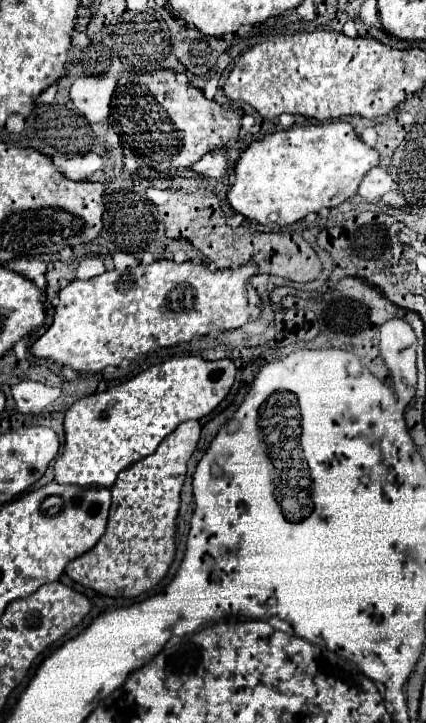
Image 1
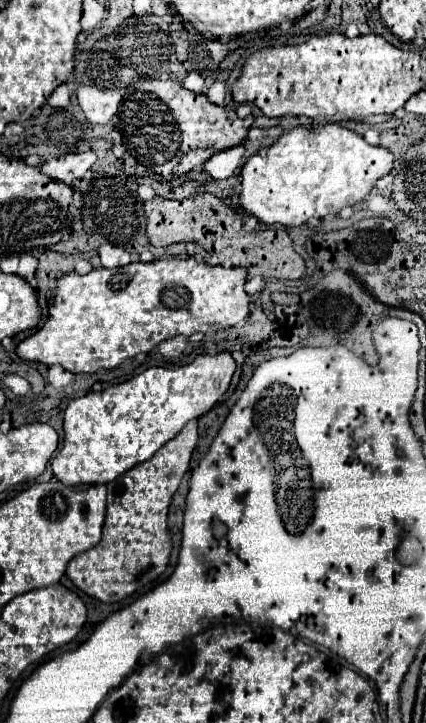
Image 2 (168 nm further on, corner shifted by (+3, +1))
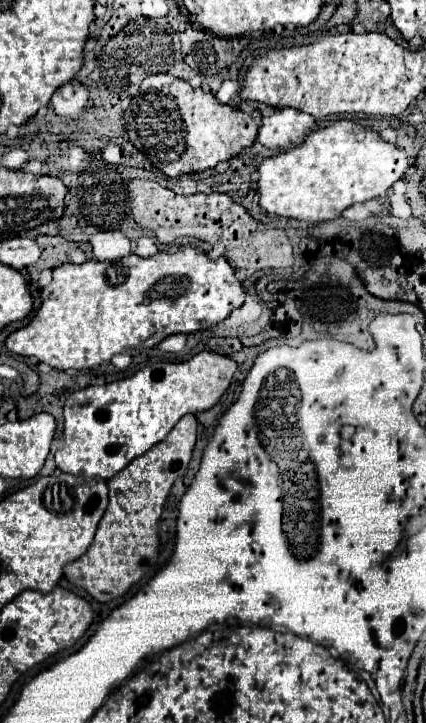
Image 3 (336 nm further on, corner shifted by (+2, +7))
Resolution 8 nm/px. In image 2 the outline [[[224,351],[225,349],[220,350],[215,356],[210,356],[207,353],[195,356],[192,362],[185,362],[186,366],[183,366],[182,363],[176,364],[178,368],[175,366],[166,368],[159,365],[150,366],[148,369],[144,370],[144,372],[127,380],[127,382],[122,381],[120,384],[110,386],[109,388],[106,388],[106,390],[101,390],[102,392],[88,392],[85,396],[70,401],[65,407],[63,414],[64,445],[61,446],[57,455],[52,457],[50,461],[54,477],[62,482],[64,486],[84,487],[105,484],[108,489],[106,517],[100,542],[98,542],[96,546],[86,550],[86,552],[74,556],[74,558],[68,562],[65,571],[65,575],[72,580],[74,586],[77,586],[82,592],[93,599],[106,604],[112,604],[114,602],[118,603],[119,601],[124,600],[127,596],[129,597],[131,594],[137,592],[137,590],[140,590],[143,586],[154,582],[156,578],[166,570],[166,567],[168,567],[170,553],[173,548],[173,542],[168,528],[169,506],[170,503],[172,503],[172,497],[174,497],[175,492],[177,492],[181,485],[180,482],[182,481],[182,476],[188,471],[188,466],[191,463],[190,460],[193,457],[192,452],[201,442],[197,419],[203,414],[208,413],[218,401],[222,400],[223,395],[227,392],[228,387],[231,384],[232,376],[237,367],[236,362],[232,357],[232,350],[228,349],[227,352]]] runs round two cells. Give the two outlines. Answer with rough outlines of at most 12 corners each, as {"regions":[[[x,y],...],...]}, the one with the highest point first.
{"regions":[[[232,350],[70,401],[50,461],[108,485],[222,400]],[[197,419],[107,485],[101,539],[65,575],[112,604],[154,582]]]}

